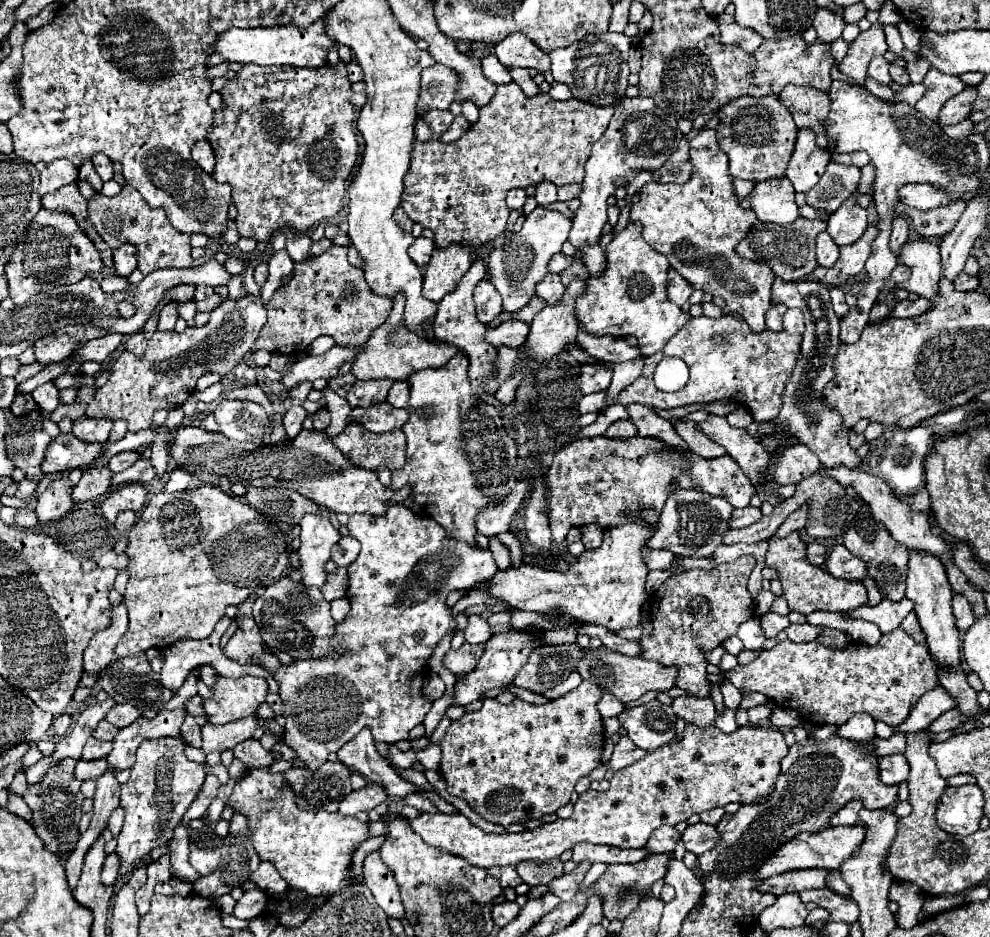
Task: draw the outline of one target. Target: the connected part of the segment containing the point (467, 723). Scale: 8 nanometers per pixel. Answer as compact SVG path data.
M582 681L564 697L544 705L532 705L520 699L502 705L496 699L484 699L480 711L464 713L460 719L452 721L440 743L440 773L448 783L448 793L462 797L480 817L496 825L526 823L546 813L556 813L556 809L570 803L578 779L600 765L604 747L602 717L596 709L600 697L602 691L596 683Z

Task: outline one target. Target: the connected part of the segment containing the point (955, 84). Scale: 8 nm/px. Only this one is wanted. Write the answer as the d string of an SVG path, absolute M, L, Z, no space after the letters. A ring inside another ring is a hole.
M934 67L928 69L922 83L926 87L926 93L916 103L916 109L928 119L938 119L938 113L944 103L966 87L956 75L944 75Z

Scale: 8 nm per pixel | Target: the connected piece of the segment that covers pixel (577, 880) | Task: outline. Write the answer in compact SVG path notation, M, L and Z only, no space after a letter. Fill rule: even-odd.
M584 861L584 863L580 863L572 873L566 873L564 877L554 879L554 881L548 885L548 887L550 887L550 893L554 893L556 897L560 897L562 901L572 901L572 897L574 897L576 891L578 891L578 885L582 883L582 879L584 879L584 875L586 875L588 869L590 869L590 863Z

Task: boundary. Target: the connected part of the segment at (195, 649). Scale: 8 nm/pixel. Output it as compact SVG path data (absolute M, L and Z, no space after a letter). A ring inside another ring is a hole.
M224 615L224 617L216 623L216 629L212 631L210 637L200 639L200 641L198 641L198 639L192 639L192 641L176 641L174 645L166 647L166 649L164 649L164 655L166 655L166 659L164 659L164 667L162 667L162 673L158 675L160 683L162 683L164 687L176 691L176 689L180 689L180 685L184 683L184 679L186 679L196 667L200 667L200 665L212 665L222 677L232 677L232 679L240 679L240 677L246 677L246 675L264 677L269 685L269 690L273 693L277 693L278 683L276 683L272 675L270 675L266 669L262 669L262 667L244 667L244 665L240 665L240 663L236 663L236 661L232 661L232 659L228 659L228 657L222 655L222 649L220 649L220 637L226 633L226 629L228 629L230 625L232 625L232 619Z

